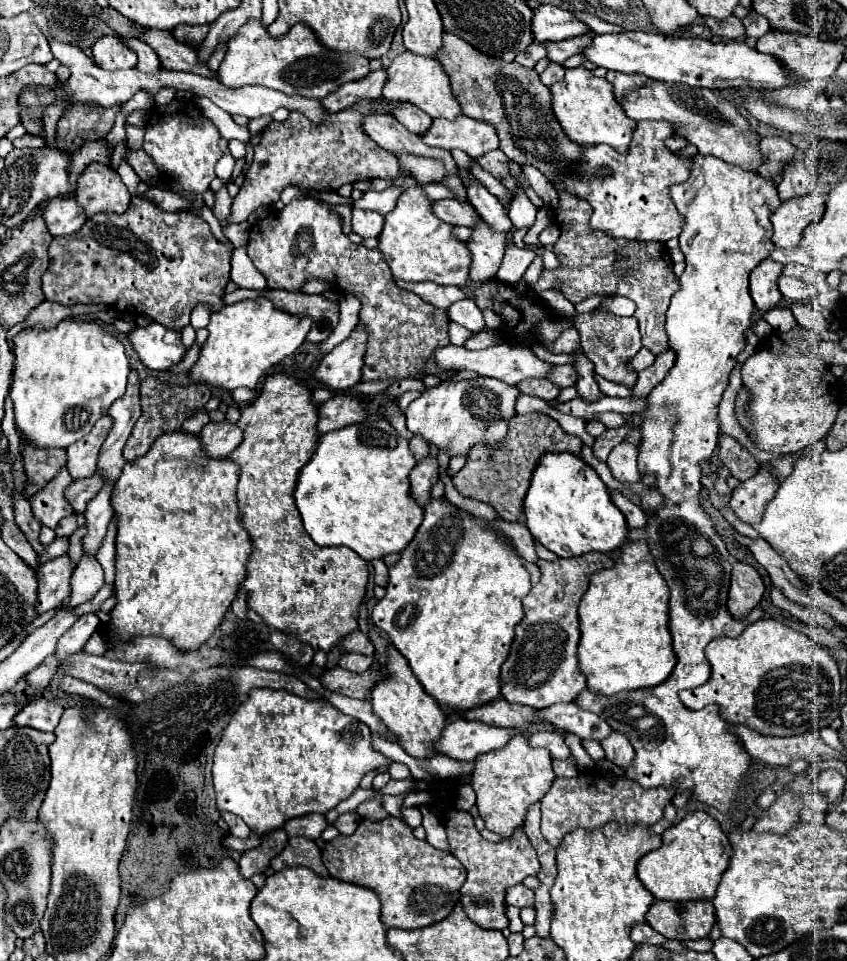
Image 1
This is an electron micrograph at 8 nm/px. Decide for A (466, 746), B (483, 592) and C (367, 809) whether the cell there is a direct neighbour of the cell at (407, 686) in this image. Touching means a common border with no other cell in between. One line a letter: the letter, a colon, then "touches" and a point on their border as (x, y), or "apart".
A: touches (441, 735)
B: touches (419, 681)
C: apart

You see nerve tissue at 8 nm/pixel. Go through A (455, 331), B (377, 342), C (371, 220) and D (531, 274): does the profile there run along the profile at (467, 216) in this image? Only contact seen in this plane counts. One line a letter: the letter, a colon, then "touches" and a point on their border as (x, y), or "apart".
A: apart
B: apart
C: apart
D: apart

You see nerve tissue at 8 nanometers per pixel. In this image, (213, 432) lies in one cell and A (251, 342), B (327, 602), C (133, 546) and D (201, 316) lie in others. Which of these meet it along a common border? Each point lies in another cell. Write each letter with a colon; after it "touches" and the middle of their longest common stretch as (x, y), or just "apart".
A: apart
B: touches (241, 440)
C: touches (207, 452)
D: apart

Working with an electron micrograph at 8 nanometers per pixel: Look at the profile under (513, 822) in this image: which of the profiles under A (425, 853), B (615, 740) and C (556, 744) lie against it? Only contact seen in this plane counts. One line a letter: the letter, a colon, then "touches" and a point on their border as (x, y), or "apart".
A: apart
B: apart
C: touches (538, 747)

